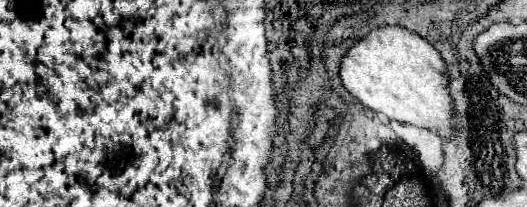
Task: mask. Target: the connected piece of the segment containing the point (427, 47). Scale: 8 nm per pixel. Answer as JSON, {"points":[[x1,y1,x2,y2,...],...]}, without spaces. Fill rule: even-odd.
{"points":[[382,25,358,39,342,57,340,81,364,107,384,113,388,119,416,127,432,127,442,137,450,137,452,101,446,89,448,73,440,53,420,35,398,27]]}

